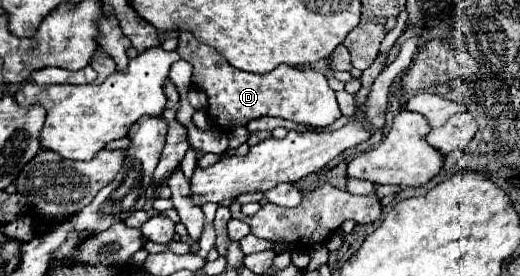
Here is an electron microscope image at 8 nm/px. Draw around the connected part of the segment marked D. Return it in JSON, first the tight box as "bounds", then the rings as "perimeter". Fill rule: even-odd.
{"bounds":[177,31,341,131],"perimeter":[[[181,31],[177,53],[193,65],[193,85],[203,89],[209,101],[207,113],[211,123],[223,131],[245,127],[251,119],[259,117],[281,117],[295,123],[311,127],[329,127],[335,119],[341,117],[335,91],[327,85],[323,73],[313,69],[299,69],[289,65],[279,65],[269,73],[257,75],[231,67],[213,47],[197,41],[189,31]]]}

